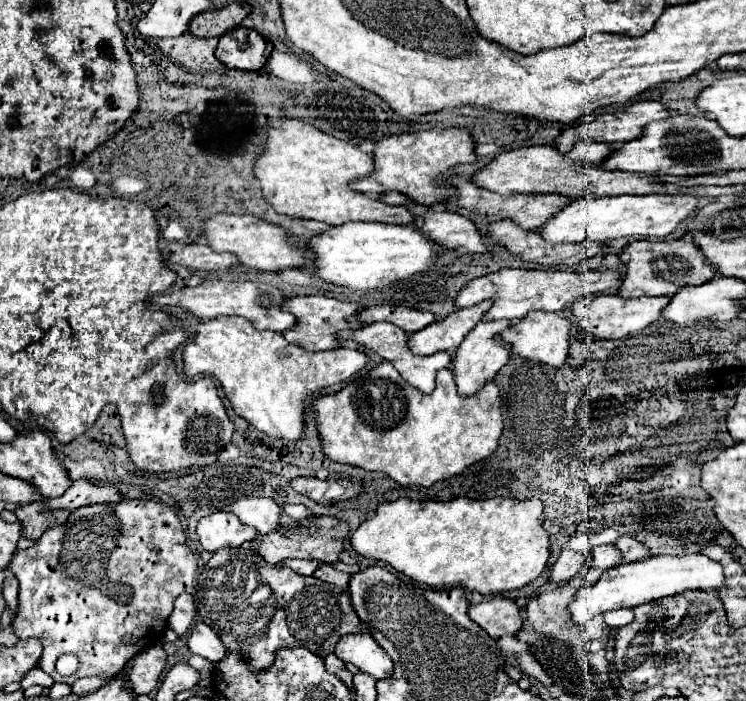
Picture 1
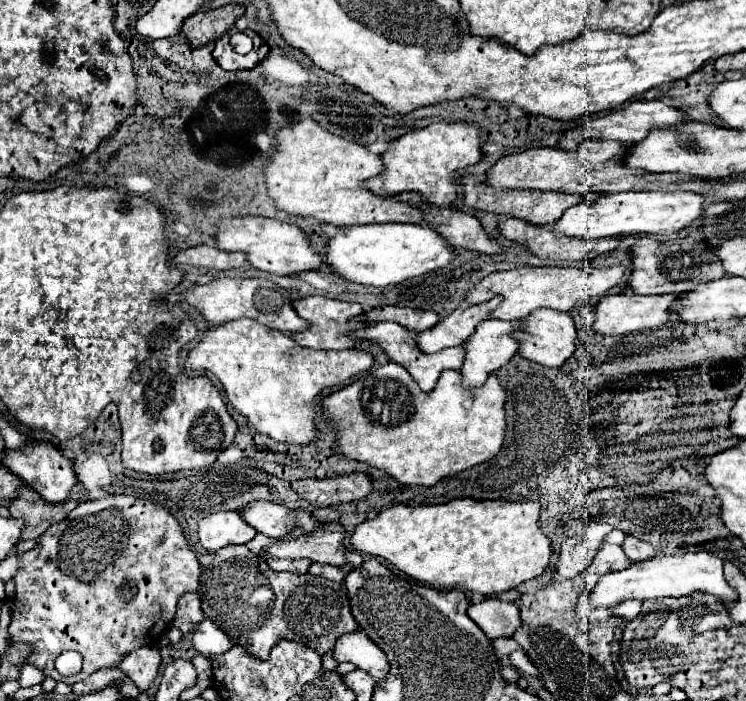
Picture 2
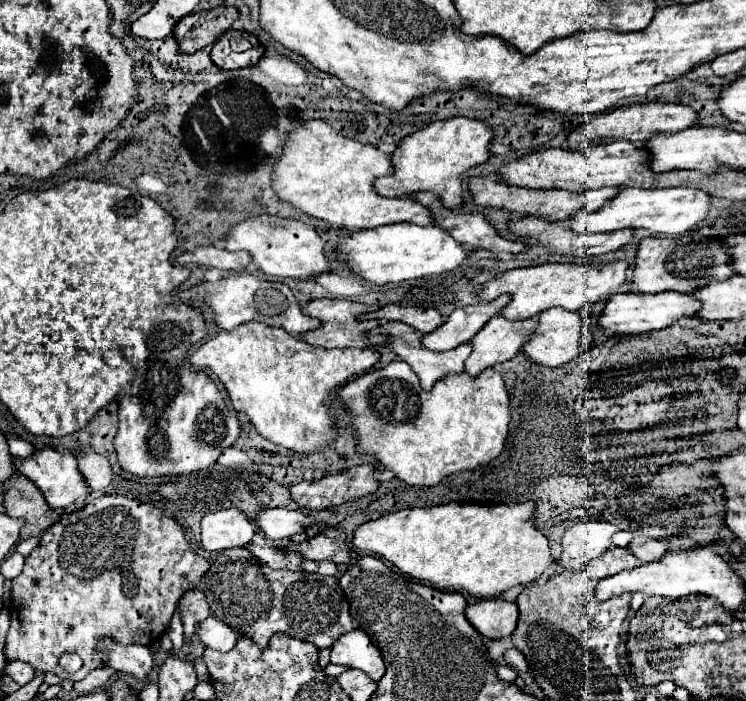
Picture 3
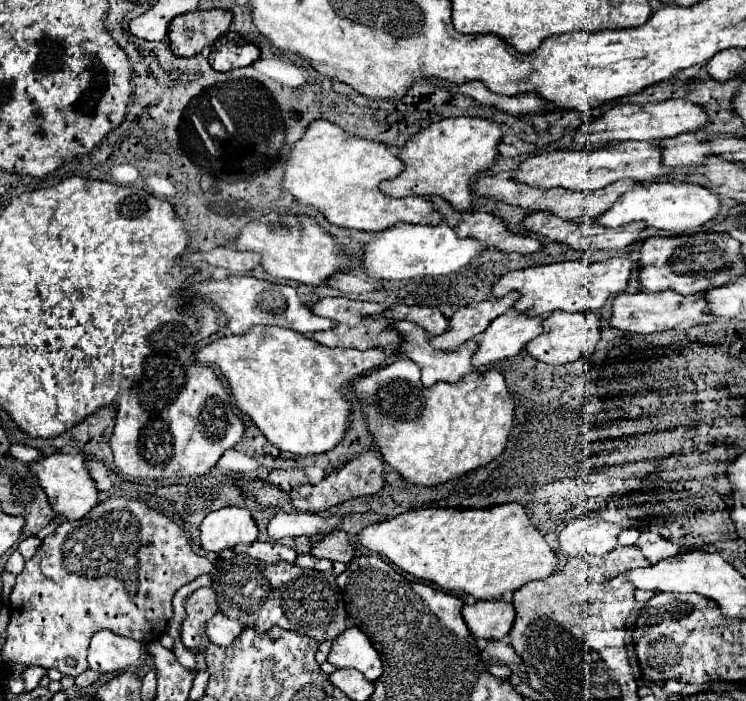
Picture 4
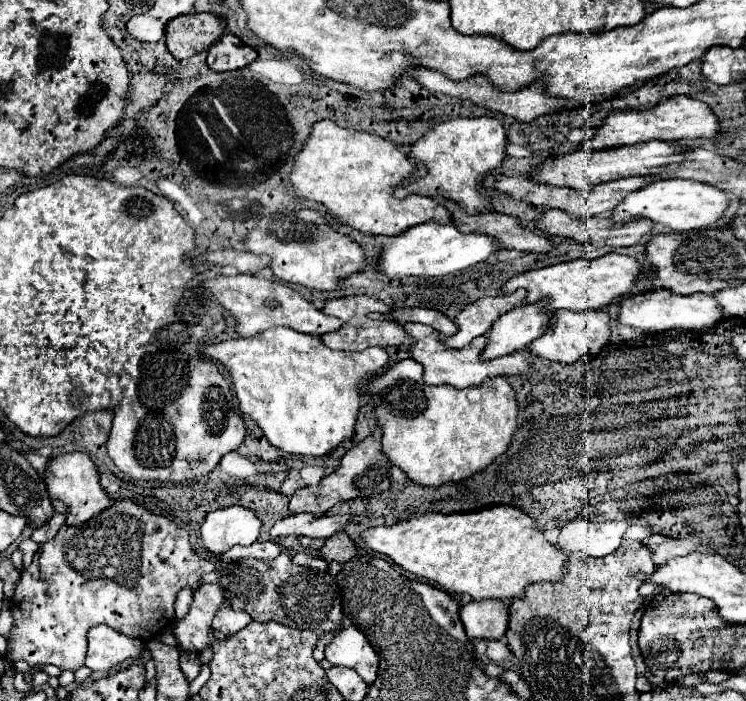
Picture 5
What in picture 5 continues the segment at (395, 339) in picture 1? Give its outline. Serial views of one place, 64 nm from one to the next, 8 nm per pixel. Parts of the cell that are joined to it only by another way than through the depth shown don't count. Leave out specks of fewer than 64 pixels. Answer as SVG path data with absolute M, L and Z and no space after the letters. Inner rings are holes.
M404 324L404 330L414 338L414 344L410 346L410 354L416 362L420 362L424 366L424 382L426 384L450 384L454 388L468 388L468 386L476 386L482 384L486 378L490 376L512 376L512 374L528 374L530 372L530 352L516 352L510 356L502 356L502 358L494 358L494 360L482 360L480 354L486 346L486 336L480 336L476 340L472 340L472 344L454 350L454 348L446 348L442 344L442 340L438 338L438 334L432 328L426 328L424 324Z

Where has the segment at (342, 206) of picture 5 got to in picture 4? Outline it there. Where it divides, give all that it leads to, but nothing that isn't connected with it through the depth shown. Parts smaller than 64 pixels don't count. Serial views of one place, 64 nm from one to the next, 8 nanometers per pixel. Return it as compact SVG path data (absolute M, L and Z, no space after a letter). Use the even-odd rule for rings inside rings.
M314 120L308 124L300 140L294 142L282 178L282 190L294 196L298 204L312 206L324 214L328 222L342 228L364 232L380 232L398 222L408 224L440 224L442 218L432 202L424 198L390 198L380 192L378 184L402 172L400 158L382 142L350 136L340 126L328 120Z

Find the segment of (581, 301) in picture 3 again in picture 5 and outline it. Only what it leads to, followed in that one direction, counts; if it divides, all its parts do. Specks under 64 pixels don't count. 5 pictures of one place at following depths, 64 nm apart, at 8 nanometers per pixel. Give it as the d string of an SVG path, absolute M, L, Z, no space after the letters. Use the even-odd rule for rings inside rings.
M612 252L612 254L606 254L596 260L572 260L572 262L562 262L562 264L516 274L516 276L508 278L500 290L504 294L510 294L518 288L524 288L526 296L528 296L528 300L524 300L524 304L544 302L546 312L554 312L560 308L576 310L576 312L590 310L590 308L602 310L610 302L626 296L632 290L638 276L642 276L642 272L640 272L640 262L636 258Z

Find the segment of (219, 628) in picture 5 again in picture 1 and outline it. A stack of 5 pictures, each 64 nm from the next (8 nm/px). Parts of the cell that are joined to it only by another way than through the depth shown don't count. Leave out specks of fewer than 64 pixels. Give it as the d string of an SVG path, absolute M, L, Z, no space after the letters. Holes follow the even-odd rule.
M202 620L192 630L192 634L188 638L188 648L192 654L204 656L212 664L216 664L220 658L226 656L226 648L224 648L222 640L218 638L218 634L210 626L206 626Z

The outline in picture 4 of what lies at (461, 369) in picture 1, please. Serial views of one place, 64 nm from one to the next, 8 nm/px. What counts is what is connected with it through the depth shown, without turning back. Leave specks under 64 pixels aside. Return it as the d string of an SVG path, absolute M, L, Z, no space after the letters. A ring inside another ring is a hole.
M514 310L500 316L488 326L488 332L482 332L478 340L478 350L472 356L472 366L488 366L500 360L514 358L524 350L524 346L542 332L540 316L516 314Z

